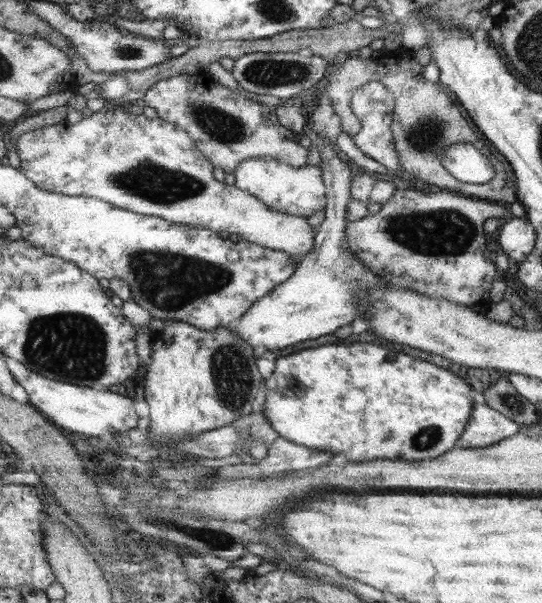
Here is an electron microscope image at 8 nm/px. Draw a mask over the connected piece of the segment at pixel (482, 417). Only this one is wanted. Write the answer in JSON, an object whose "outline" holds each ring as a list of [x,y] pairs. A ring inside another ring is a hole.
{"outline":[[[475,403],[468,428],[460,437],[458,446],[486,448],[519,434],[521,426],[487,403]]]}

